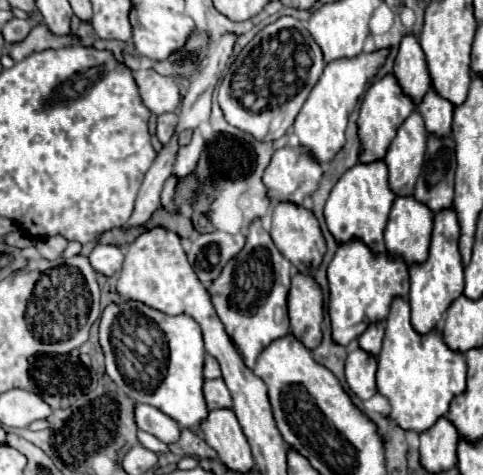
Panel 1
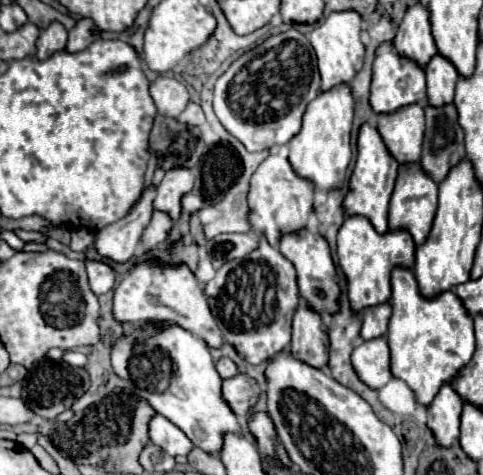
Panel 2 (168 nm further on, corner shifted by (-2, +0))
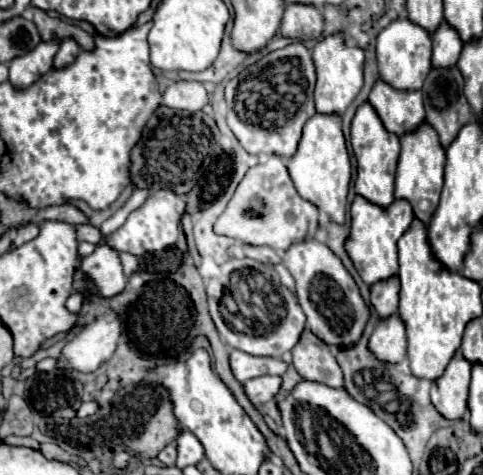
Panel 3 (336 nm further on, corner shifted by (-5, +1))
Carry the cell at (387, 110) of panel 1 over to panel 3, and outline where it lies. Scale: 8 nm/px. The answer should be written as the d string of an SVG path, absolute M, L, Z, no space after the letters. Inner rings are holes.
M407 16L395 18L377 36L377 62L381 78L397 90L421 90L431 70L431 36Z

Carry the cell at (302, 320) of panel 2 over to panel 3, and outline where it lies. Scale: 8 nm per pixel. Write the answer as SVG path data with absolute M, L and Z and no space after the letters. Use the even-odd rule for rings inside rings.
M309 328L303 330L301 340L293 348L293 366L303 380L343 388L343 372L335 356L331 354L329 346L323 344Z

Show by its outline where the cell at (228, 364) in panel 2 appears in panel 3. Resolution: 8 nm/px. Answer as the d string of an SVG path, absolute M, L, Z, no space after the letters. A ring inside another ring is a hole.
M231 350L231 370L233 376L239 382L263 376L263 374L285 374L287 366L289 366L289 358L257 358L251 354L245 354L241 350Z

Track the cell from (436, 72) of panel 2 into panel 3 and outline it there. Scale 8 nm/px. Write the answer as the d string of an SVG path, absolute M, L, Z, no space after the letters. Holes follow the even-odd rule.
M447 20L439 24L439 28L431 34L433 38L433 66L451 68L457 64L463 42L459 32L453 26L447 26Z

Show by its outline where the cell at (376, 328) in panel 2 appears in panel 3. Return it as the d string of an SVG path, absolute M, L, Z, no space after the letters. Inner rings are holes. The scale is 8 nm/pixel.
M391 276L387 280L375 282L371 286L371 304L381 318L395 314L399 308L399 278Z

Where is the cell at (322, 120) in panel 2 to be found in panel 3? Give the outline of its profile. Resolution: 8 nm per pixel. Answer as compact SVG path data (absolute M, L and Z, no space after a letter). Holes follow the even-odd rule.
M315 114L313 118L309 118L303 128L303 138L299 142L297 154L289 158L287 168L301 198L313 202L333 222L337 224L345 222L351 164L349 164L349 154L345 146L345 136L341 132L341 116Z

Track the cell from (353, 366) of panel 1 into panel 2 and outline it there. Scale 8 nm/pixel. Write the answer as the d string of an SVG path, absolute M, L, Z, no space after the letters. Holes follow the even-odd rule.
M384 337L364 341L360 347L352 351L352 367L356 375L360 377L362 383L378 391L384 387L392 375L390 371L390 353L388 353L388 343Z

